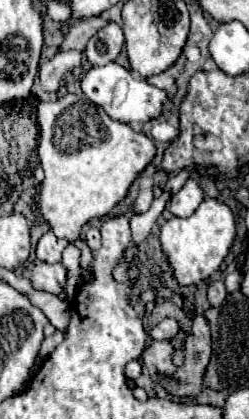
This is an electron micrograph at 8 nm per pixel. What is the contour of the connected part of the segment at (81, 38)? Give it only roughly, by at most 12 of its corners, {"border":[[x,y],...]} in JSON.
{"border":[[77,20],[65,36],[63,50],[85,50],[89,38],[109,20]]}

